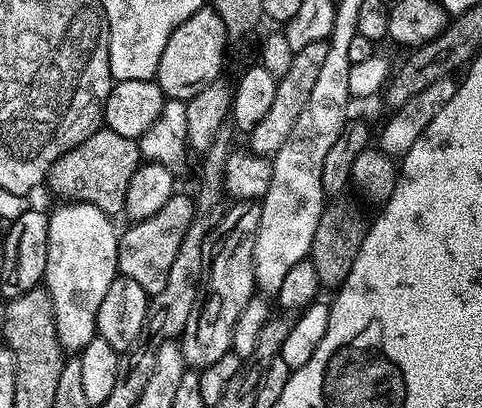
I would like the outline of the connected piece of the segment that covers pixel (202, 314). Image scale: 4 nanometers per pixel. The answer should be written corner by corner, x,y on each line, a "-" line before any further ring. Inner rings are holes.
240,200
225,216
223,213
208,231
204,246
206,279
184,331
178,337
184,363
189,369
199,370
210,366
210,362
218,362
222,354
232,351
234,322
238,322
238,314
246,310
246,302
250,302
257,291
254,238
261,218
260,200

